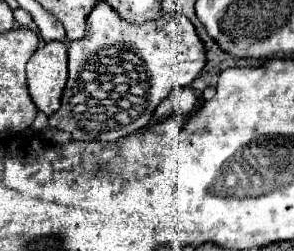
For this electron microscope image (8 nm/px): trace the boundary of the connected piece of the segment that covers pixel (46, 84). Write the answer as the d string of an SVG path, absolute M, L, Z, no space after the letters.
M45 43L27 63L27 83L33 103L45 115L61 107L61 93L67 83L67 45Z

